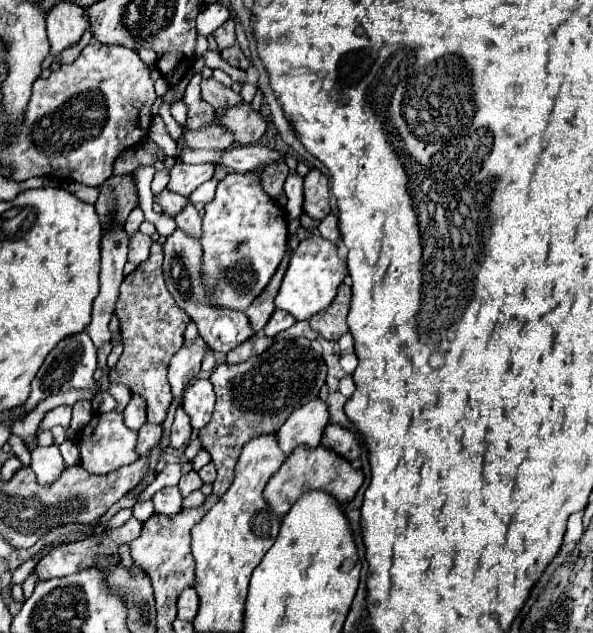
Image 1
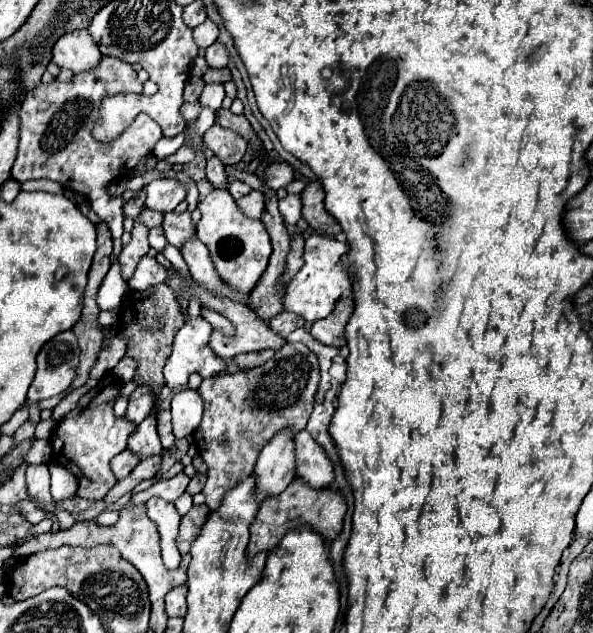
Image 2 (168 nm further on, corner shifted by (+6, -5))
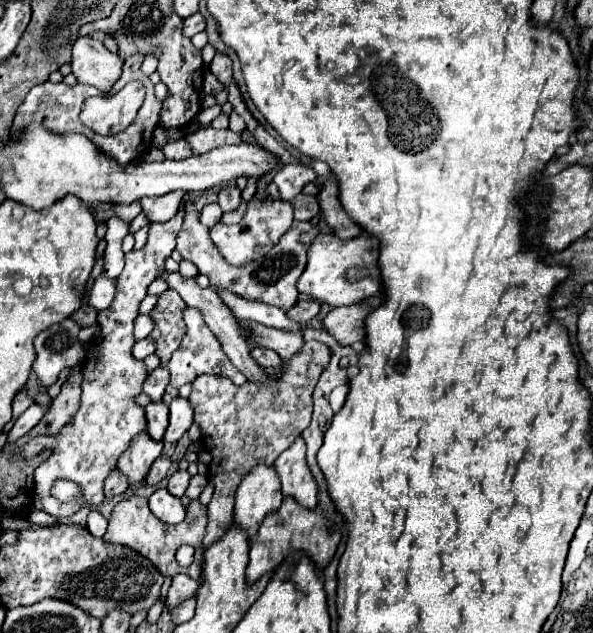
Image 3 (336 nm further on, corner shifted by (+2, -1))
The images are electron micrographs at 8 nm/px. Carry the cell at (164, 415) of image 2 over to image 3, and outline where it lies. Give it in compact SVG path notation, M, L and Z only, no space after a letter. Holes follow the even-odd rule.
M163 401L149 403L145 407L145 419L147 419L147 435L153 441L161 441L167 425L169 425L169 407Z

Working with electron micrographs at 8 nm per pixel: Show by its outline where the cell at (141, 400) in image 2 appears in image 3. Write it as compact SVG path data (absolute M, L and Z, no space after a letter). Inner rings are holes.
M157 367L153 369L145 383L143 383L143 391L153 399L153 401L161 401L163 393L165 393L165 387L169 385L169 369L167 367Z

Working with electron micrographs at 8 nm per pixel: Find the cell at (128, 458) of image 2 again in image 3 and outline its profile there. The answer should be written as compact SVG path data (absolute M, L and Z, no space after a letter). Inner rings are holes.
M117 469L111 471L111 475L105 479L105 495L107 497L117 497L117 495L123 495L129 487L129 483L125 481L127 477L123 477Z

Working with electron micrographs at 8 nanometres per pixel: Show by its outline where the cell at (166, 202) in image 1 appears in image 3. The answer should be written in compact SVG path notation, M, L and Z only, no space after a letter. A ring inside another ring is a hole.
M193 203L185 205L185 221L183 229L177 235L177 251L183 255L183 259L193 261L203 275L207 275L217 291L231 291L233 295L239 295L243 299L253 299L253 301L263 301L267 305L275 305L283 311L293 307L297 303L299 291L297 291L297 281L301 273L305 271L307 265L307 249L313 243L313 239L321 233L319 227L315 227L309 221L293 221L291 229L281 237L281 243L277 243L269 253L267 259L257 259L251 261L249 265L229 265L219 249L213 245L209 237L209 227L203 227L199 223L199 213L195 211Z

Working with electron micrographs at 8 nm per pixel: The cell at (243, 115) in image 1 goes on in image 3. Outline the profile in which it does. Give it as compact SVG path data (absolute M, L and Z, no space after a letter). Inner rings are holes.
M201 127L195 133L187 133L185 141L189 143L191 151L197 155L211 151L215 147L221 145L239 145L241 143L241 135L229 131L229 129L213 129L213 127Z

